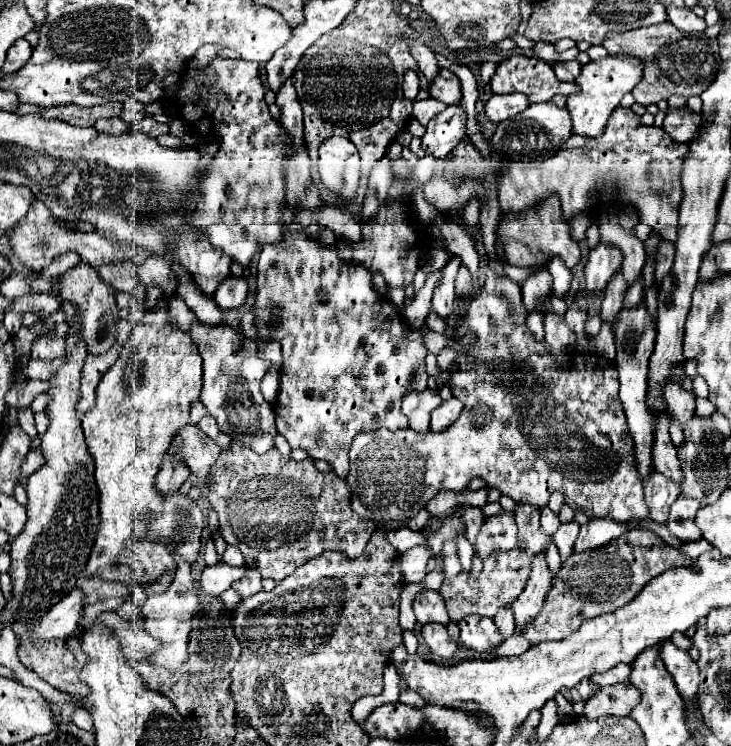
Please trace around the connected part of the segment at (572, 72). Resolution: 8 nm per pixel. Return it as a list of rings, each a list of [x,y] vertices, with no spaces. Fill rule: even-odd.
[[[564,61],[554,65],[554,73],[560,81],[574,81],[580,75],[580,69],[582,65],[578,61]]]

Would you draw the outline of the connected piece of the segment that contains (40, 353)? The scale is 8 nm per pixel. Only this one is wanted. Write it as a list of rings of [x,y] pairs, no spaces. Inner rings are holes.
[[[44,337],[42,341],[36,341],[32,347],[34,359],[52,361],[52,359],[58,359],[60,355],[64,355],[64,339],[60,339],[60,337],[52,337],[52,339]]]

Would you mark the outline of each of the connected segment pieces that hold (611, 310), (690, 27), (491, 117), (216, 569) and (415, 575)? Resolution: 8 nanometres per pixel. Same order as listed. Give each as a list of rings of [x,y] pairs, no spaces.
[[[618,273],[606,287],[604,291],[604,299],[602,299],[602,307],[600,307],[600,319],[602,323],[612,325],[612,321],[616,319],[618,311],[622,309],[622,301],[624,301],[624,291],[628,289],[628,283],[624,281],[622,273]]]
[[[666,7],[666,13],[668,13],[668,21],[674,23],[680,31],[686,31],[686,33],[698,31],[698,33],[702,33],[706,29],[706,21],[700,19],[688,7]]]
[[[520,93],[492,95],[486,103],[486,119],[492,123],[500,123],[504,119],[510,119],[512,115],[518,115],[528,105],[530,105],[528,97],[520,95]]]
[[[216,563],[212,567],[206,567],[200,577],[200,591],[218,597],[234,581],[242,579],[246,575],[246,571],[248,571],[248,567],[230,567],[226,563]]]
[[[418,545],[402,555],[402,575],[406,583],[422,583],[428,573],[428,561],[434,557],[432,549]]]

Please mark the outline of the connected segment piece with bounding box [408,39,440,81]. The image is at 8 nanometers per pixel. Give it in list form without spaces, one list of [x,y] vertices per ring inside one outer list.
[[[408,39],[408,45],[410,45],[410,53],[418,61],[420,71],[428,77],[428,81],[432,81],[438,75],[438,71],[440,71],[432,49],[424,41],[420,41],[420,39]]]

